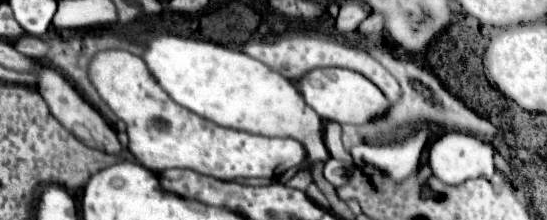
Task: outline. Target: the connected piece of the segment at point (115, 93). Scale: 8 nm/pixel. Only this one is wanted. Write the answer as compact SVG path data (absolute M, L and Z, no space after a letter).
M101 51L89 65L89 77L97 93L125 121L129 135L129 151L139 163L155 173L163 169L193 169L221 181L239 177L281 177L287 169L307 167L309 155L295 139L271 139L245 131L225 129L197 113L177 105L155 81L145 61L127 51Z

